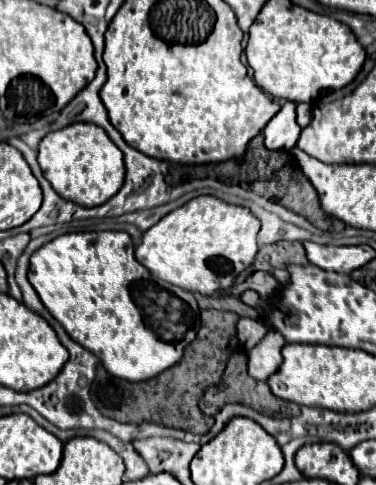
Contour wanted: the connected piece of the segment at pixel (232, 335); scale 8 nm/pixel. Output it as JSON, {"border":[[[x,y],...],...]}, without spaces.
{"border":[[[203,310],[201,330],[197,338],[185,348],[181,362],[147,382],[117,380],[99,364],[97,378],[91,386],[93,402],[97,404],[101,414],[117,422],[129,422],[129,424],[155,422],[171,428],[189,430],[193,434],[209,432],[215,420],[211,416],[205,416],[199,410],[199,398],[203,396],[203,390],[215,386],[225,372],[227,360],[233,354],[231,340],[237,340],[237,332],[235,332],[237,320],[239,316],[229,310]]]}

